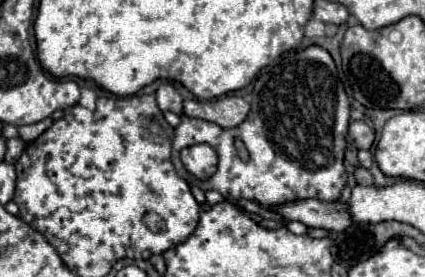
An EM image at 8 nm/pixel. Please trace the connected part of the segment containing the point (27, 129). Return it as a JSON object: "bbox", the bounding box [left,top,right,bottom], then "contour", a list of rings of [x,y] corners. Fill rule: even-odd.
{"bbox":[18,119,52,143],"contour":[[[44,119],[44,121],[38,121],[38,123],[34,123],[34,125],[22,125],[22,127],[18,129],[18,135],[20,135],[22,141],[30,143],[30,141],[34,141],[38,135],[42,135],[52,123],[52,119]]]}

